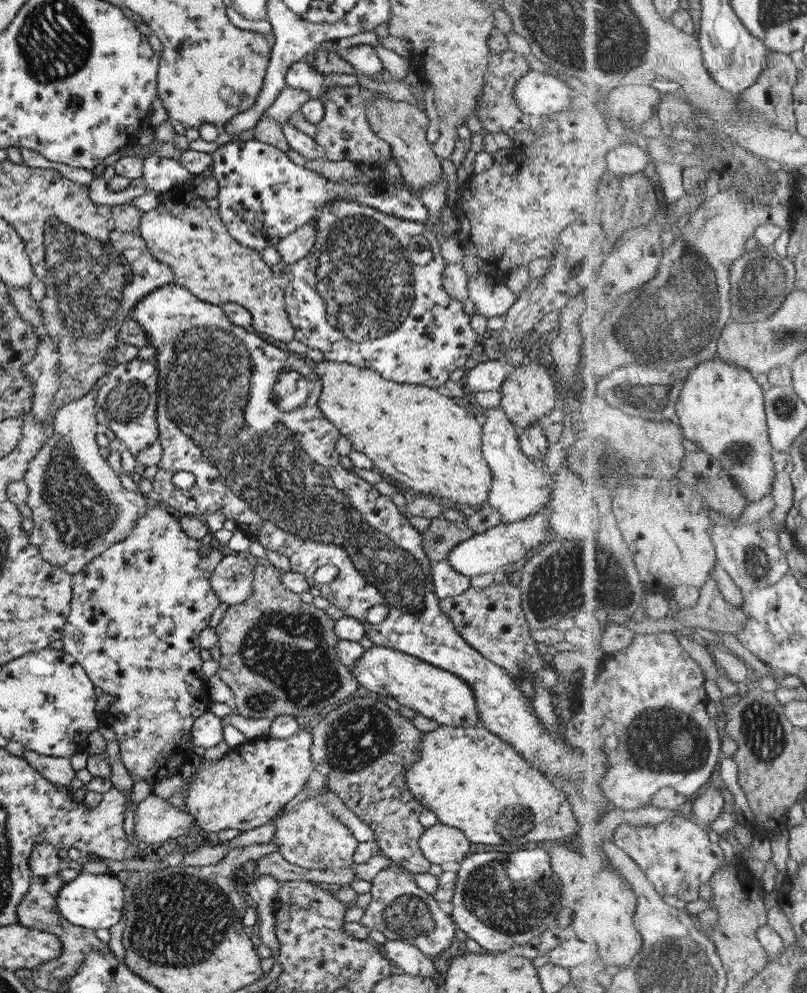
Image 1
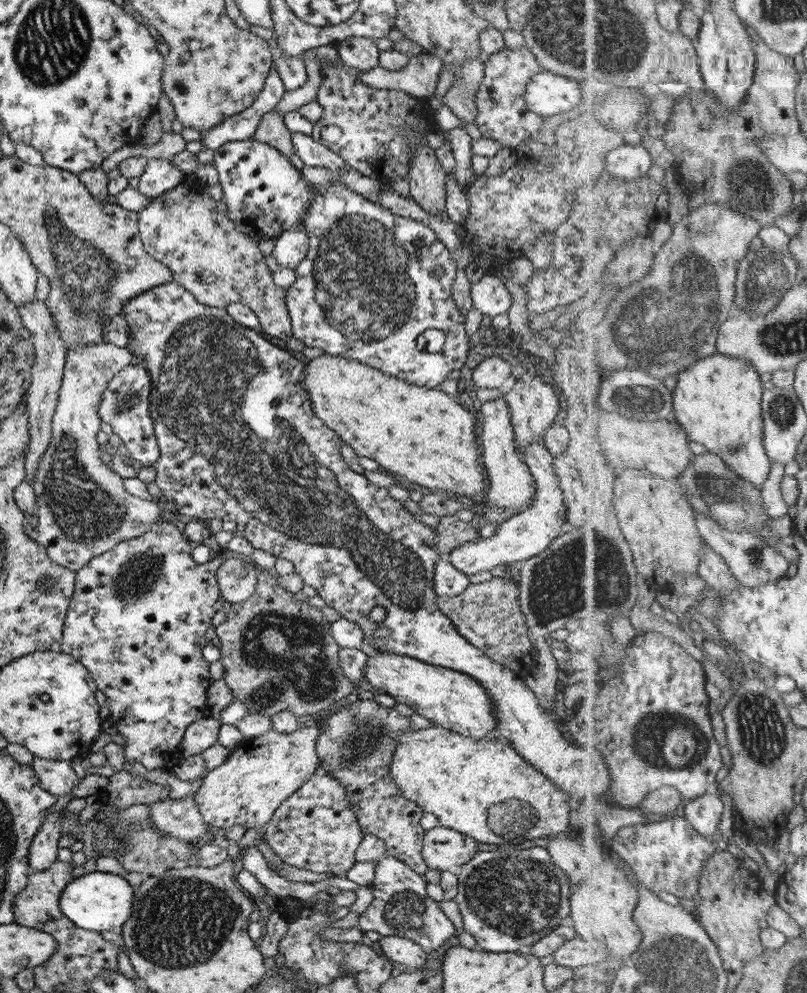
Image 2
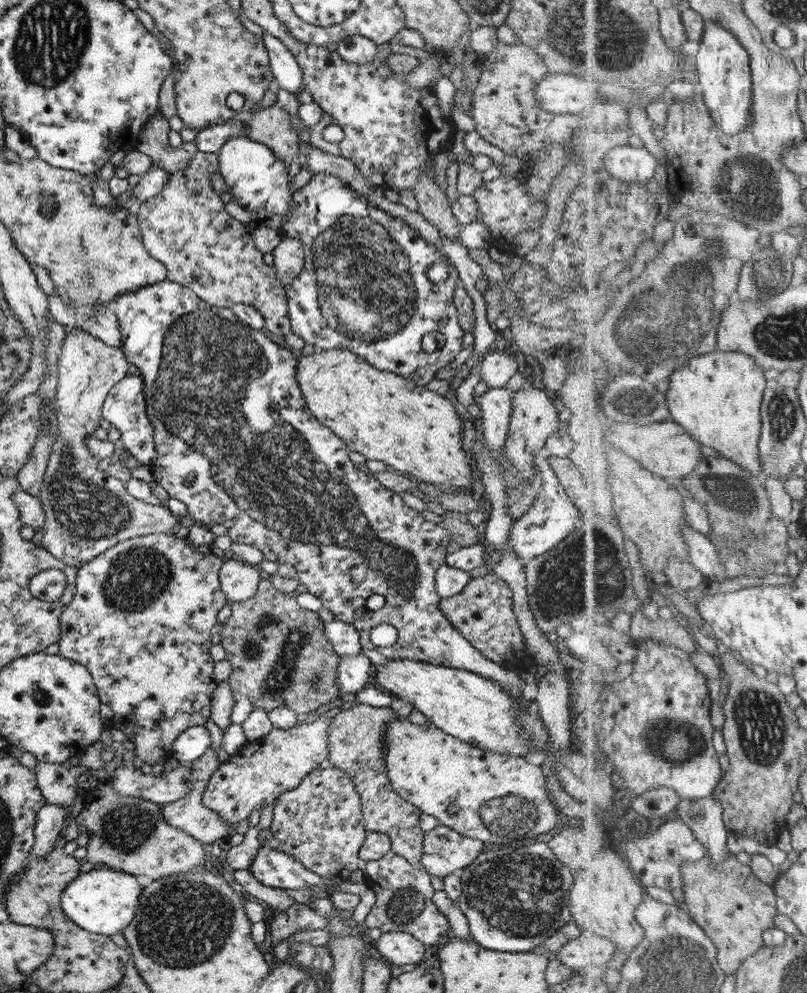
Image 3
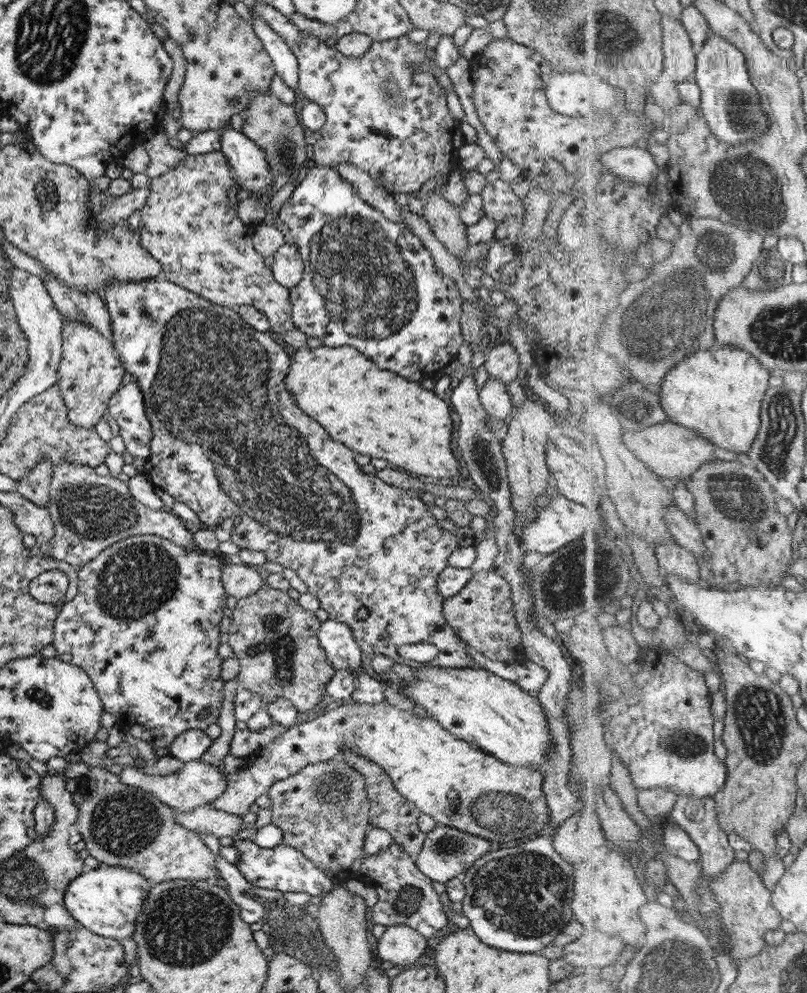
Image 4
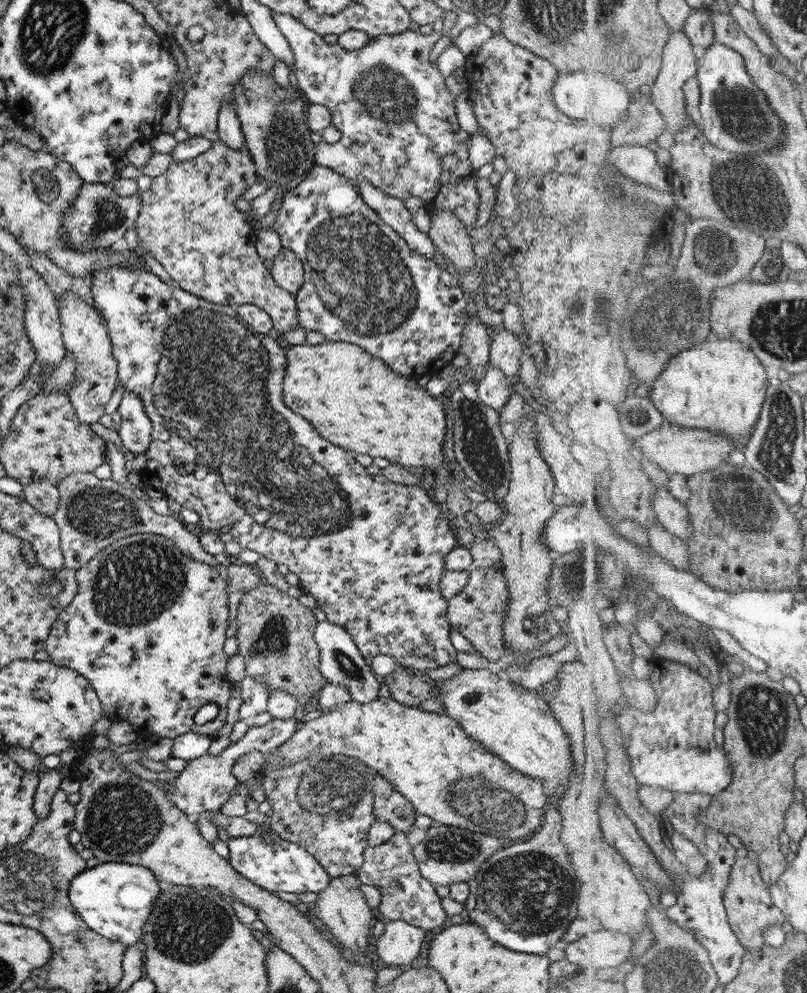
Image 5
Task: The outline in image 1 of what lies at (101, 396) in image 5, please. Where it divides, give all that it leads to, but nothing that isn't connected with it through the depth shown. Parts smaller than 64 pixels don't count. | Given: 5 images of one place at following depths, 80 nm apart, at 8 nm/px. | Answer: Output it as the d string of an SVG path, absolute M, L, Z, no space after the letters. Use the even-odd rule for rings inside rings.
M121 343L110 352L103 376L83 398L63 403L53 415L51 436L27 463L22 481L28 488L26 505L33 522L27 531L29 544L37 547L42 559L74 575L95 556L131 534L136 520L150 508L141 492L131 492L121 486L119 472L107 466L99 455L96 433L100 431L95 418L95 395L104 377L118 364L137 356L139 347Z

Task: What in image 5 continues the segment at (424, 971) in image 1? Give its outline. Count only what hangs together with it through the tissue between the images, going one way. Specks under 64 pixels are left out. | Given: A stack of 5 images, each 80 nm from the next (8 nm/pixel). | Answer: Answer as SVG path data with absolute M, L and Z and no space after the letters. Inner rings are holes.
M404 920L384 921L383 933L375 939L375 954L385 965L414 963L425 932Z

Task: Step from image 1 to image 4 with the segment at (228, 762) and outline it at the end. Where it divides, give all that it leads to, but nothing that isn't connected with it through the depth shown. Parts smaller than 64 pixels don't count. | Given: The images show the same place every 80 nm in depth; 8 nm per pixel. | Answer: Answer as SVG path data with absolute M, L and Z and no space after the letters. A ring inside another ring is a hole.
M346 701L345 703L328 707L324 711L319 711L317 717L313 720L298 722L289 728L285 728L285 731L279 733L279 737L275 737L271 743L263 744L260 746L259 750L248 754L248 756L243 756L243 759L248 760L246 766L240 768L237 772L226 772L225 770L222 770L222 775L226 778L226 788L222 790L221 796L212 802L211 807L215 810L226 812L227 814L242 817L248 812L249 805L254 802L255 798L261 796L261 794L266 794L273 781L283 780L288 776L294 775L305 765L313 764L314 762L323 762L324 760L329 760L331 757L338 756L342 748L348 748L348 750L352 750L352 752L356 752L359 756L364 756L367 760L371 760L377 764L377 766L380 766L389 777L389 780L393 783L395 790L410 803L413 803L421 813L428 814L433 818L437 824L456 828L461 832L466 832L470 835L484 838L485 840L493 840L493 842L509 842L509 840L517 840L517 838L523 838L523 836L533 838L533 836L536 835L536 832L539 832L545 824L549 824L548 809L546 808L545 795L542 791L542 771L531 770L524 766L511 766L505 764L504 762L493 758L492 754L475 748L469 743L457 739L455 736L451 736L449 732L445 731L445 728L441 728L440 724L433 717L430 717L427 714L423 717L419 717L419 715L413 713L411 709L399 710L399 708L394 708L391 704L387 703L387 701L381 701L372 705Z

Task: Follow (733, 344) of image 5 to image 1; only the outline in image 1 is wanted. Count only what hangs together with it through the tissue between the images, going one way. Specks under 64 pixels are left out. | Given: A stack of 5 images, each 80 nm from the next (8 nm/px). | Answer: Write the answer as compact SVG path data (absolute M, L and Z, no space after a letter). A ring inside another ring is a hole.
M721 358L700 362L688 371L681 396L677 402L676 411L680 418L684 436L707 454L721 461L722 467L729 473L744 490L749 502L758 502L773 490L775 462L771 458L774 453L770 441L769 427L765 407L765 391L761 388L759 378L748 368L735 363L725 362Z

